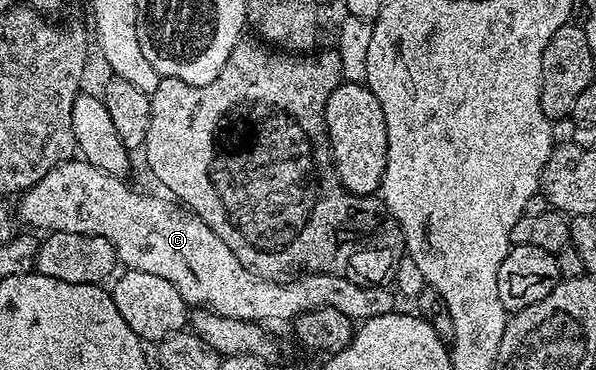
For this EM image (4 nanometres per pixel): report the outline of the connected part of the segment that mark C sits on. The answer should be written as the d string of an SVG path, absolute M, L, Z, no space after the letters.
M72 158L49 170L49 174L41 178L41 182L37 182L18 197L17 216L20 221L23 219L25 223L32 224L35 228L47 228L43 230L48 233L68 232L105 238L115 247L118 263L124 269L145 270L145 274L157 274L157 278L165 278L165 282L173 282L173 286L177 286L177 294L181 294L187 305L213 311L218 316L256 322L268 322L267 320L293 322L306 312L332 308L341 310L341 314L345 314L352 322L362 322L396 311L396 293L390 288L391 293L387 286L358 284L324 272L299 274L282 282L256 276L254 272L241 266L237 254L233 254L233 250L229 250L229 246L221 242L217 233L199 215L180 210L170 199L162 200L159 196L138 192L137 189L130 188L127 182L126 179L109 174L105 170L97 170L97 166L93 166L87 160Z

